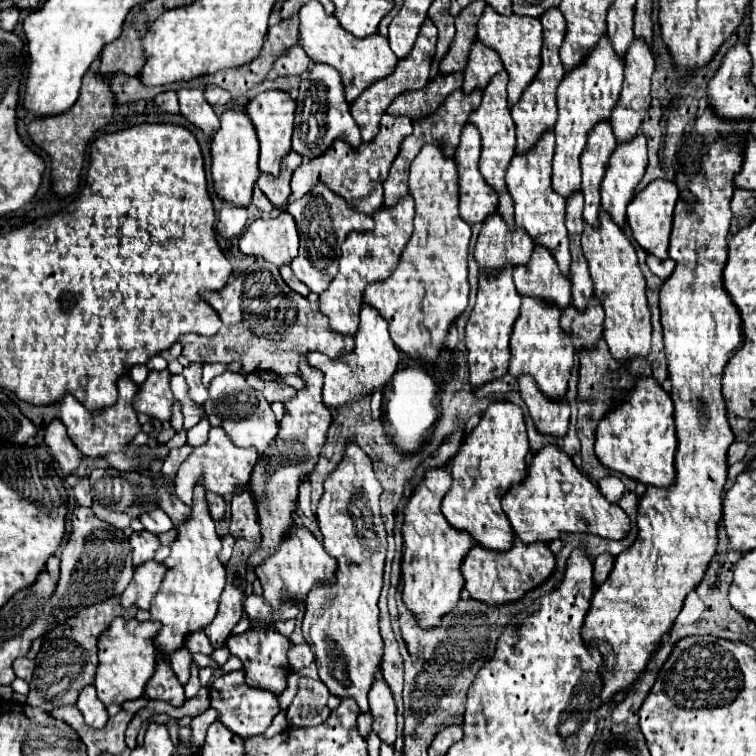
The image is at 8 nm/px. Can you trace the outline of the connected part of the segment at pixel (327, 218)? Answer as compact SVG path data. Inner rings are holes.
M321 182L319 186L315 186L315 190L311 190L311 194L305 194L303 198L291 202L287 212L295 218L301 238L299 256L293 258L291 268L295 276L309 286L311 292L319 294L329 286L329 282L337 274L337 258L341 254L339 248L347 234L353 230L373 230L373 218L367 214L359 214L357 210L351 210L351 206L347 206L347 202L339 198L339 194L331 194L331 190L327 190L327 186L323 186Z

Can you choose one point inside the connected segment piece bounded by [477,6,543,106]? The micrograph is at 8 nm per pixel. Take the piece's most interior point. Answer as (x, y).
(518, 40)

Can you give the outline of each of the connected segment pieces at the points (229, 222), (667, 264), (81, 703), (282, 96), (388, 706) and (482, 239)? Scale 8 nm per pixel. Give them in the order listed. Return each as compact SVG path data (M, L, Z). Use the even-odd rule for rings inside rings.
M223 202L223 208L219 212L219 222L217 222L217 232L225 238L239 236L245 224L247 224L247 208L227 206L227 202Z
M647 254L647 266L649 266L649 270L651 270L653 274L657 274L661 280L665 280L665 278L671 276L671 272L673 272L673 268L675 268L675 262L673 262L671 258L659 260L659 258L655 258L653 254Z
M93 684L85 686L85 688L79 692L77 708L79 708L79 712L81 712L83 718L85 718L85 722L87 722L91 728L103 728L103 726L105 726L105 722L107 722L107 712L105 712L103 702L99 702Z
M265 90L261 94L257 94L249 104L247 104L247 112L257 128L257 136L259 136L259 146L261 146L261 154L259 154L259 170L267 172L271 176L279 176L279 164L281 158L291 150L291 136L293 136L293 112L295 112L295 100L283 92L283 90Z
M375 680L369 692L369 712L373 716L373 730L379 738L393 746L395 728L397 728L397 706L391 694L391 688L385 680Z
M495 210L481 226L475 258L481 270L499 270L505 264L525 264L533 252L533 242L517 226L511 230Z

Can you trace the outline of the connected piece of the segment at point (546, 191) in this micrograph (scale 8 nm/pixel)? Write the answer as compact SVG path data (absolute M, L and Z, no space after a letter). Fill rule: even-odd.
M553 132L543 134L539 138L539 146L535 150L529 150L527 154L515 154L507 166L507 190L513 196L515 202L515 224L519 228L525 228L533 242L543 244L549 248L561 272L569 276L569 264L571 264L571 254L569 254L569 238L567 238L567 228L565 228L565 198L555 194L551 186L551 160L553 160L553 148L555 148L555 136Z

